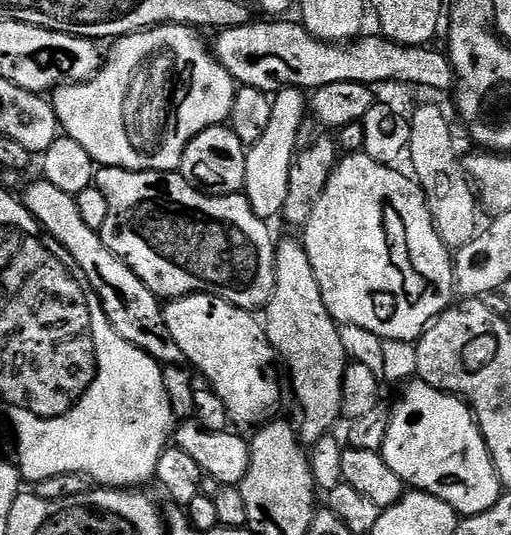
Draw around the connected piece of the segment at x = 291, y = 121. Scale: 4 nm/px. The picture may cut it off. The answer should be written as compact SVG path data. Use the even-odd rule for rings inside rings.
M281 88L271 97L272 109L266 132L247 149L246 178L243 195L247 196L254 214L265 222L279 217L286 206L286 190L290 190L290 166L296 159L300 127L306 116L306 96L298 88Z

